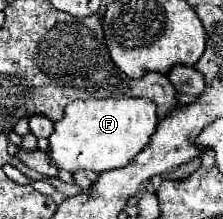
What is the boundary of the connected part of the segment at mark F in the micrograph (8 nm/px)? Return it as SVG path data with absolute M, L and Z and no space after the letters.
M104 98L104 100L74 100L66 106L64 118L54 124L50 140L50 158L58 168L68 172L124 168L154 136L158 126L156 104L146 98Z

